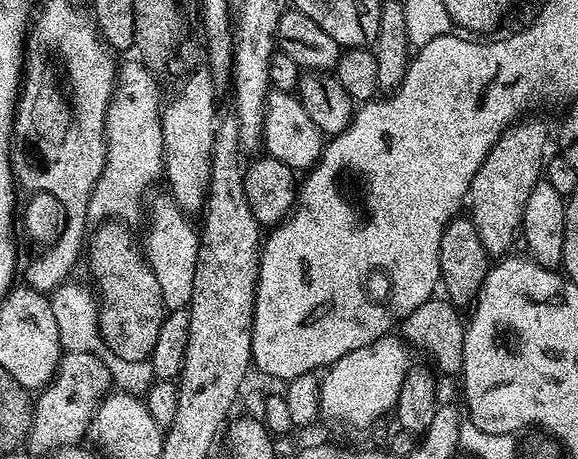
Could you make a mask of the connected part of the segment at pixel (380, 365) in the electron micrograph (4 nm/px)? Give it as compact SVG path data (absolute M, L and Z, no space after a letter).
M386 336L335 360L321 378L321 418L334 418L337 422L357 418L359 425L369 426L380 414L389 414L406 377L408 349L410 347L400 337Z

